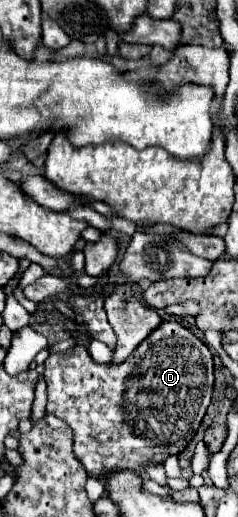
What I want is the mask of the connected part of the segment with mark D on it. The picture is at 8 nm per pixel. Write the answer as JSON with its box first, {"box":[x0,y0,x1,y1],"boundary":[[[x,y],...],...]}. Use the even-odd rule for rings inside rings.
{"box":[45,320,215,480],"boundary":[[[165,320],[133,350],[129,360],[119,366],[95,364],[85,346],[75,346],[73,356],[69,358],[63,358],[61,354],[49,354],[45,360],[45,382],[49,396],[47,414],[57,416],[71,426],[75,456],[85,466],[89,476],[103,480],[109,472],[143,472],[147,464],[163,464],[167,456],[181,454],[195,436],[211,402],[215,368],[211,350],[205,342],[201,342],[177,320]]]}

